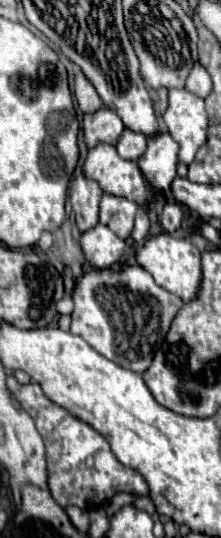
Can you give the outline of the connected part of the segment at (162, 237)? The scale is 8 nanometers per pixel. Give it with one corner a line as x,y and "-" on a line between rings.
160,233
160,235
152,237
150,241
146,241
142,249
138,249
136,259
138,259
140,267
144,267
160,287
178,295
184,303
190,303
198,297
200,283
202,283
200,251
188,239
178,239
168,233

